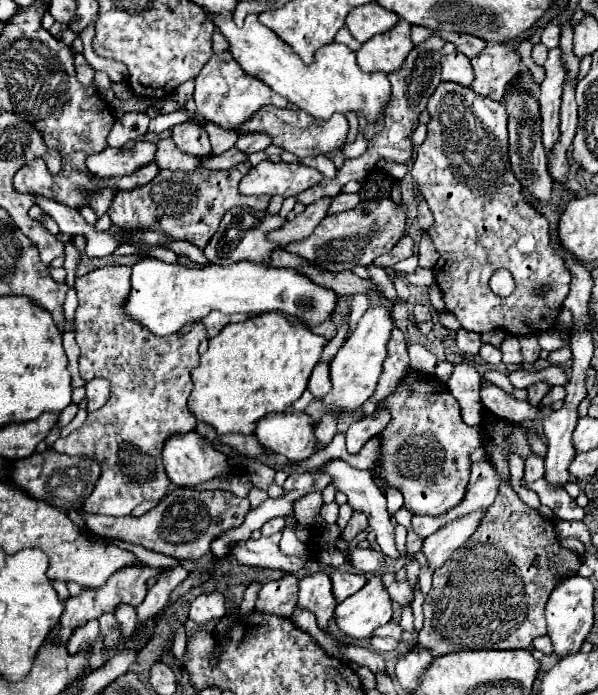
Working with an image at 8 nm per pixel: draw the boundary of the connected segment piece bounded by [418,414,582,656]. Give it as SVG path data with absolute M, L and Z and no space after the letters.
M488 414L484 424L484 450L488 452L488 458L496 464L496 470L504 476L504 484L500 484L500 496L496 498L494 506L488 508L484 520L480 522L480 528L470 536L468 544L458 548L452 558L434 572L434 586L428 592L428 600L424 604L424 628L418 634L418 642L430 648L432 656L476 648L534 650L534 638L546 634L544 606L552 590L560 580L574 576L582 566L582 560L576 552L562 548L554 520L544 520L538 510L528 508L508 484L508 452L518 452L522 458L528 458L528 452L532 452L526 440L526 430Z

